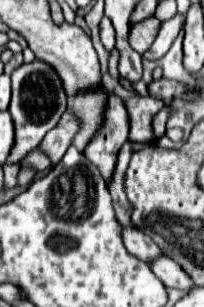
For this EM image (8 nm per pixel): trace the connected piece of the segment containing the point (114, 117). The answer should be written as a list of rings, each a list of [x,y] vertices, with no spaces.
[[[109,92],[103,124],[91,138],[91,142],[85,146],[85,156],[99,168],[99,172],[103,172],[103,178],[107,182],[111,180],[117,152],[127,142],[127,136],[129,136],[127,108],[117,94]]]

